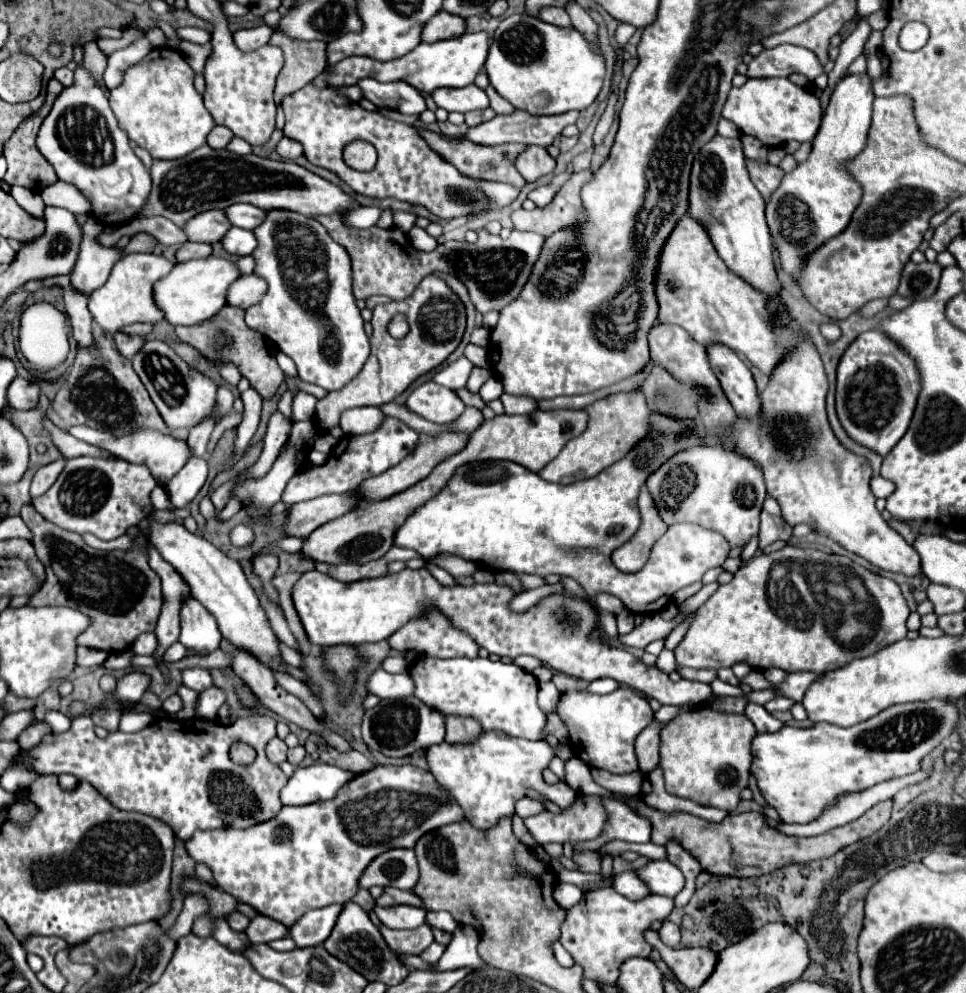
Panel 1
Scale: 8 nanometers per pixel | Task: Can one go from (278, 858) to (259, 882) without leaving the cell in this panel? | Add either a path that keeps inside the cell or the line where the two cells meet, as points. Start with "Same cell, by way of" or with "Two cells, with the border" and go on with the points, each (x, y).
Same cell, by way of (270, 863), (265, 879)

